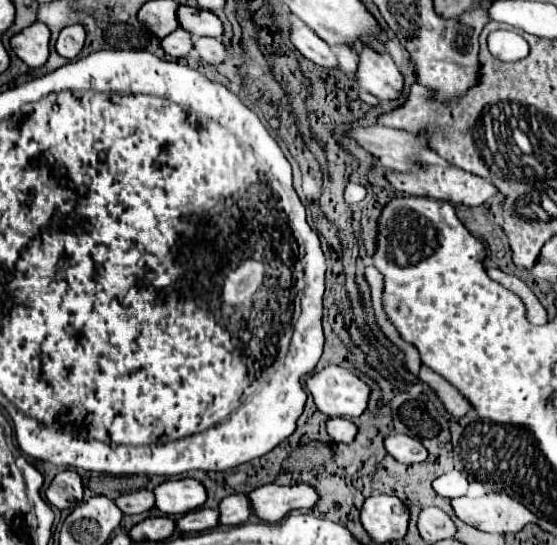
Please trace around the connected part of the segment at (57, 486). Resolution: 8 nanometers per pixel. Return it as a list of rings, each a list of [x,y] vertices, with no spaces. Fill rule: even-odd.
[[[71,469],[61,471],[51,481],[51,485],[47,487],[45,495],[47,495],[47,501],[51,505],[55,505],[57,509],[75,507],[75,505],[79,505],[83,501],[81,477],[75,471],[71,471]]]

